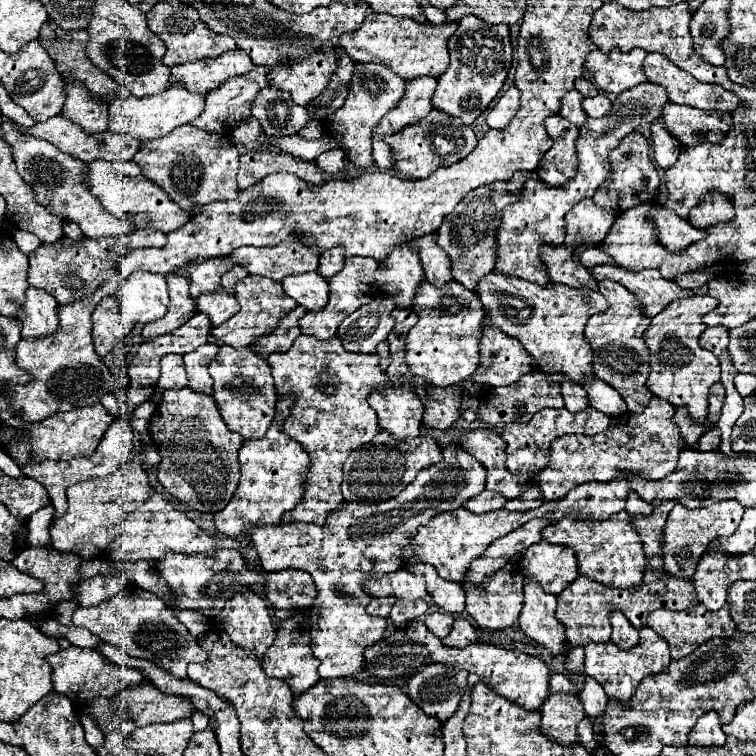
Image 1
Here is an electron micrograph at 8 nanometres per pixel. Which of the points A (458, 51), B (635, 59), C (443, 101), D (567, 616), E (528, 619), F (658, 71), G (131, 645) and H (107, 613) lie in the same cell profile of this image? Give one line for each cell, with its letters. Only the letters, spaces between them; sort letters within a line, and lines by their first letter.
A C
B
D
E
F
G H

